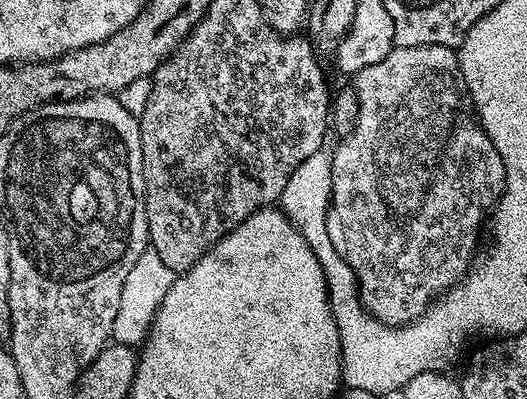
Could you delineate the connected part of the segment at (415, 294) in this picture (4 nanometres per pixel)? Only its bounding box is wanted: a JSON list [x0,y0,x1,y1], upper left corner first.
[327,46,507,326]

